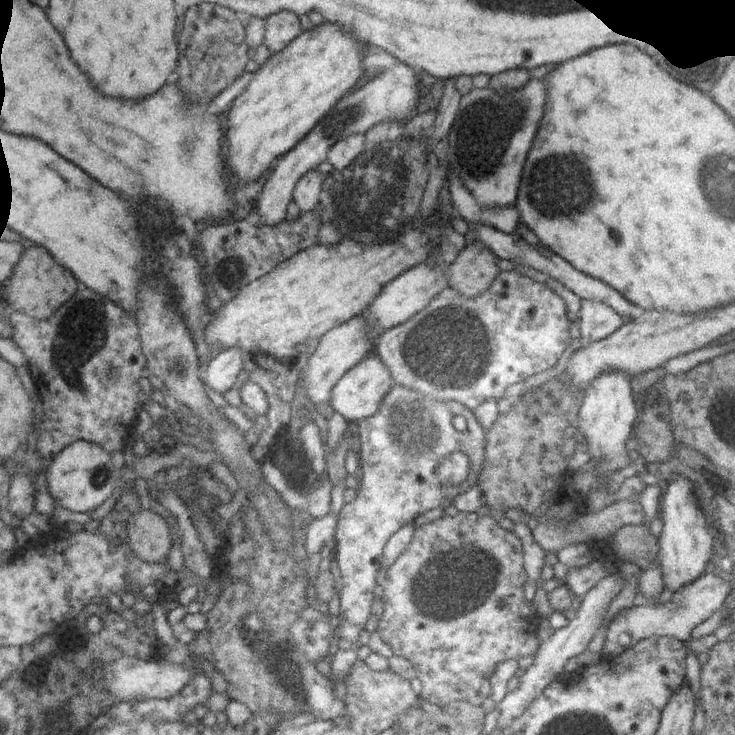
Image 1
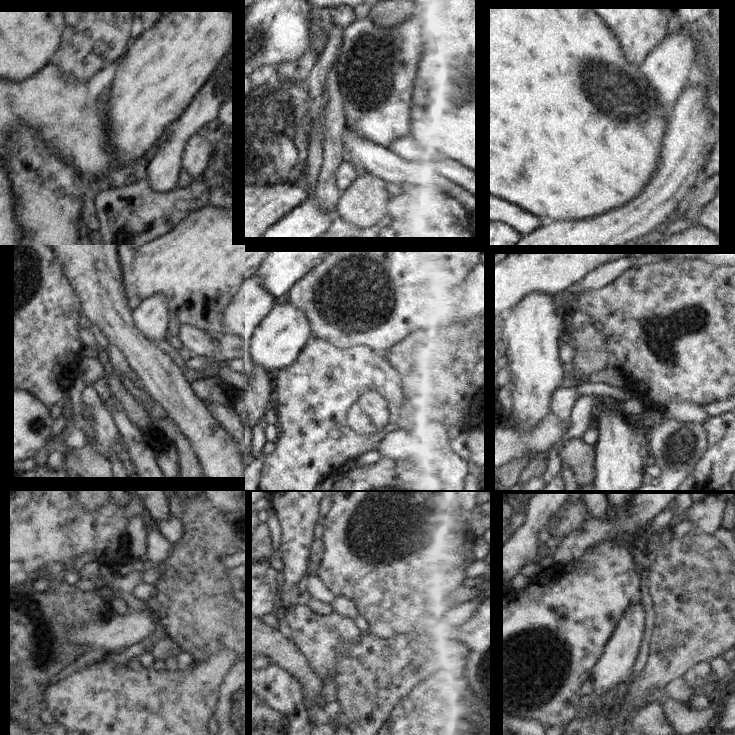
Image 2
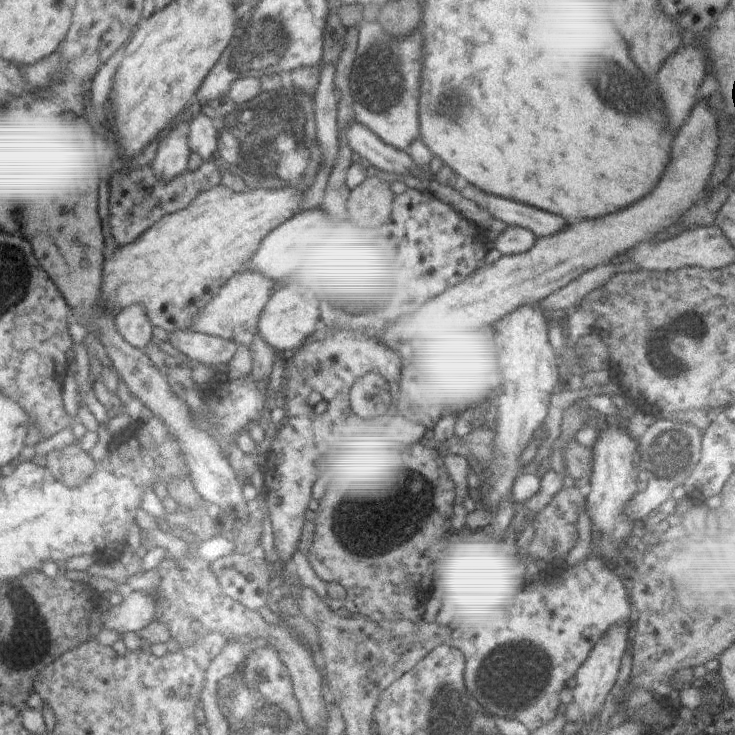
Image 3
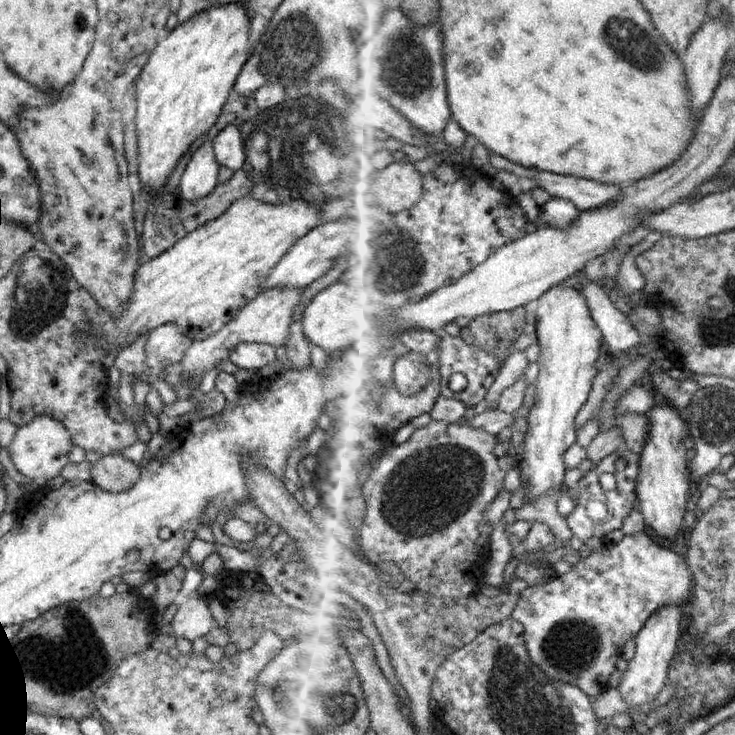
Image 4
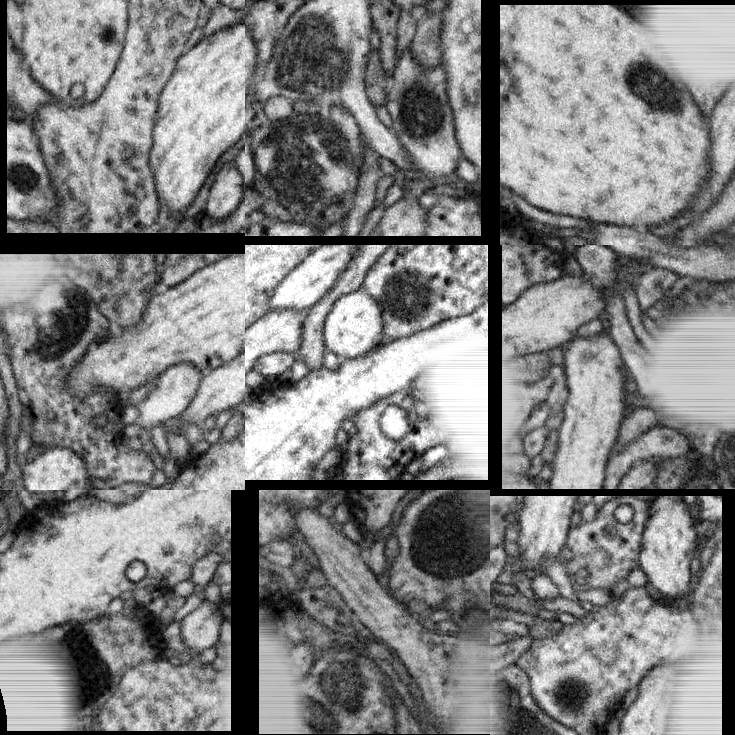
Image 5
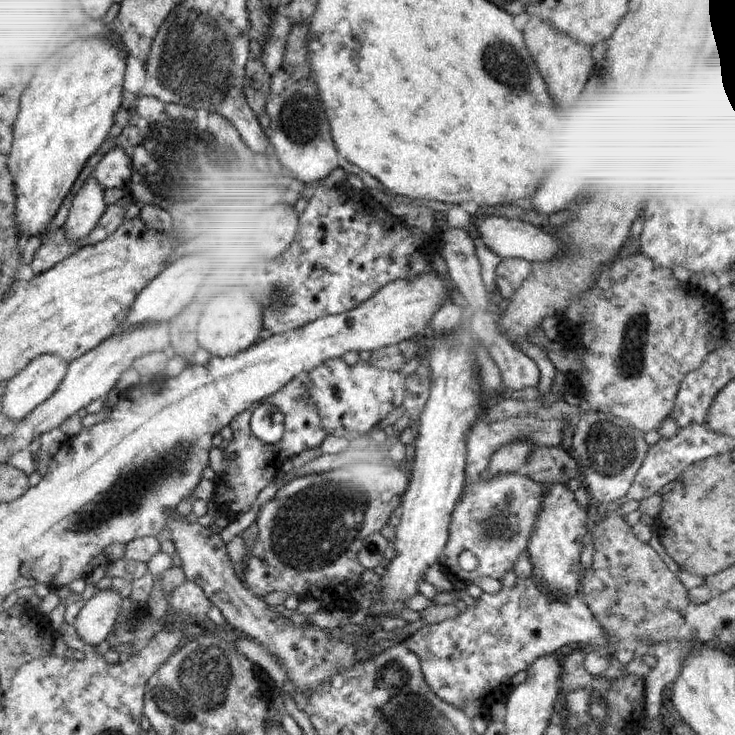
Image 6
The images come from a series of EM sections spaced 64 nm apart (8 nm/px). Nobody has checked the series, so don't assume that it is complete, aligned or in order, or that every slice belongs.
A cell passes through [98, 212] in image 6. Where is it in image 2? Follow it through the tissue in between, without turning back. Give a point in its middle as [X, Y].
[277, 30]

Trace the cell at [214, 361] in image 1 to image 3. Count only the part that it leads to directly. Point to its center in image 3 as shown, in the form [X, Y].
[132, 324]

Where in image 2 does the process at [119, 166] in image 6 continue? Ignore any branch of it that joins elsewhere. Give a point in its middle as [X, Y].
[198, 155]

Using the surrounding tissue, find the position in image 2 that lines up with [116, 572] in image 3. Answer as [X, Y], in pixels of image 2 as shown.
[126, 583]

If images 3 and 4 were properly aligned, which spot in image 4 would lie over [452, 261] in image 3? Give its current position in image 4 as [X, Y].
[492, 235]

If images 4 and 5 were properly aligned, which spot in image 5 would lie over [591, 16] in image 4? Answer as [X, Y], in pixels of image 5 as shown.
[623, 64]

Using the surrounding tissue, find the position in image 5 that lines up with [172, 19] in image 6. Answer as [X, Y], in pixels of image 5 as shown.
[293, 19]

